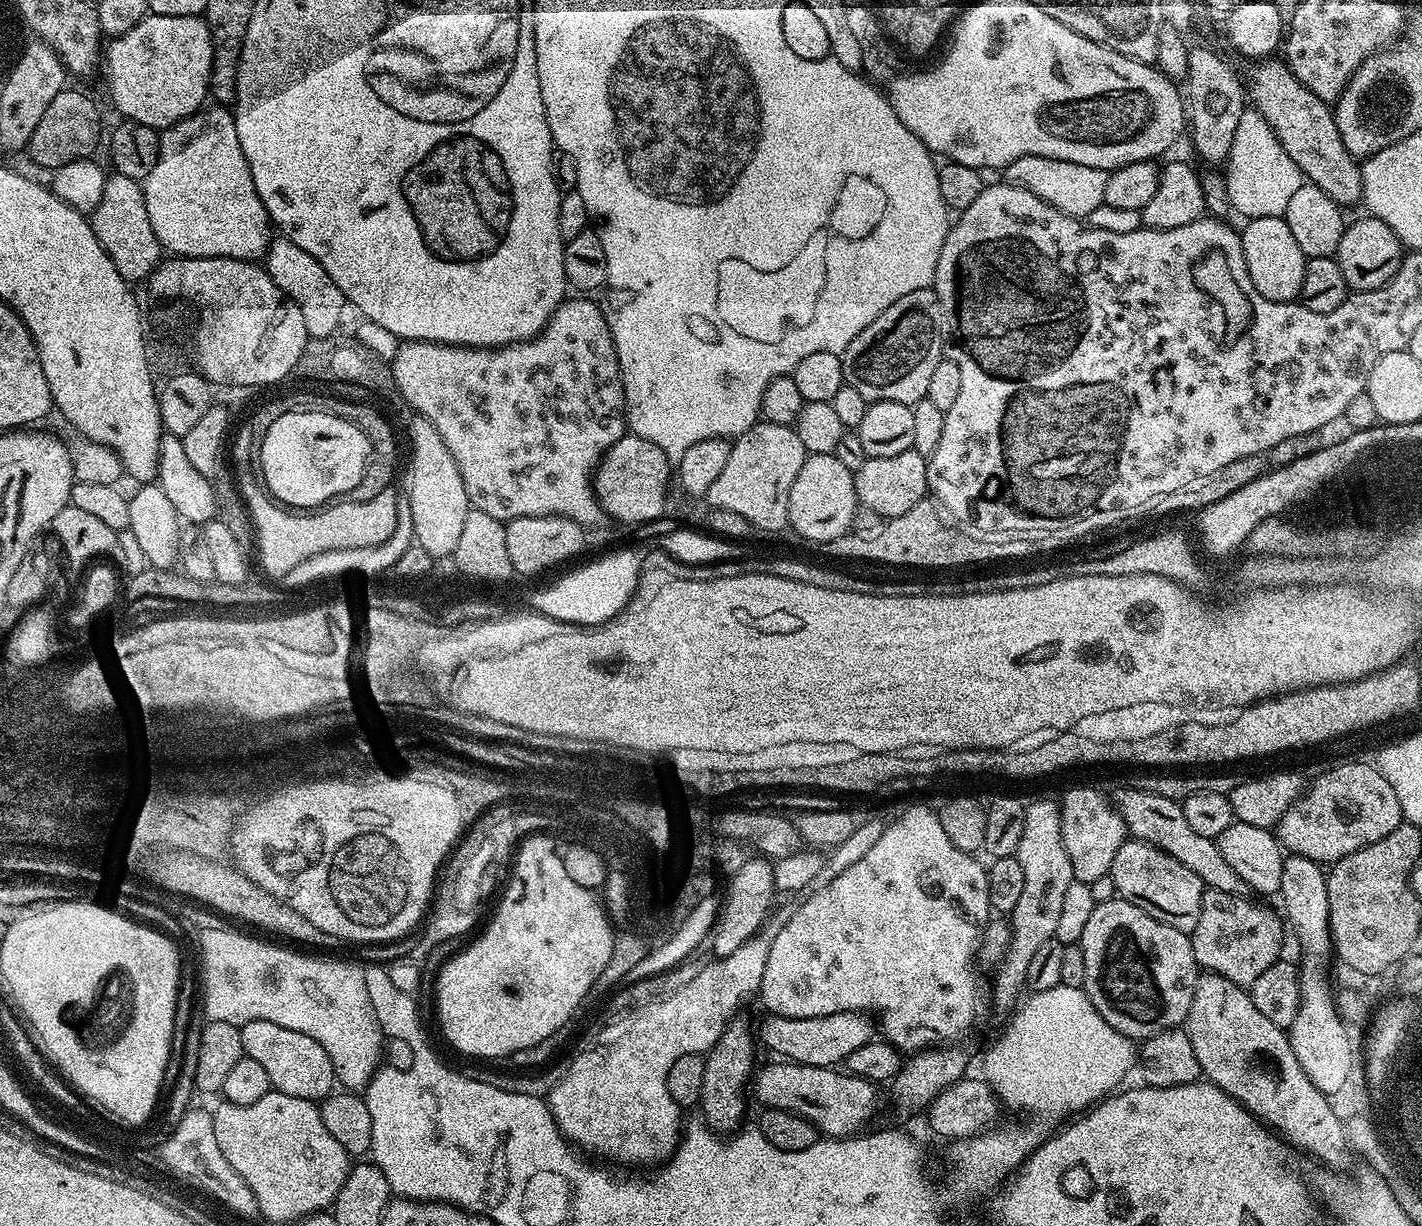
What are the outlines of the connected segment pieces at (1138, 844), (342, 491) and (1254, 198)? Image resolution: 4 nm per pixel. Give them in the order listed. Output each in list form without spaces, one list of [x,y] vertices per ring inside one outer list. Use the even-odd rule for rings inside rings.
[[[1135,838],[1125,839],[1118,854],[1114,854],[1110,875],[1119,899],[1146,910],[1146,914],[1158,918],[1158,922],[1166,922],[1166,926],[1174,926],[1174,930],[1189,934],[1194,926],[1198,926],[1198,914],[1202,914],[1202,898],[1206,886],[1198,874],[1190,870],[1190,866],[1182,866],[1178,858],[1163,852],[1157,844]]]
[[[295,411],[282,415],[268,430],[262,442],[261,466],[265,486],[281,505],[292,510],[316,510],[337,498],[347,497],[368,465],[370,455],[368,436],[349,420],[334,417],[330,413]]]
[[[1245,110],[1242,118],[1238,118],[1236,141],[1230,146],[1227,168],[1224,184],[1228,187],[1228,200],[1244,218],[1283,216],[1286,206],[1290,206],[1290,197],[1302,183],[1300,168],[1294,158],[1286,154],[1272,128],[1255,110]]]

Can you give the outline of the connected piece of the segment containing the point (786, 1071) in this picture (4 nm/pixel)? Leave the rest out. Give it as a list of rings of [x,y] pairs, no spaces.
[[[776,1063],[780,1064],[768,1064],[755,1073],[754,1086],[756,1084],[756,1096],[761,1100],[761,1105],[798,1114],[828,1138],[852,1138],[869,1127],[867,1124],[876,1112],[877,1085],[873,1081],[853,1076],[849,1071],[837,1070],[835,1067]]]

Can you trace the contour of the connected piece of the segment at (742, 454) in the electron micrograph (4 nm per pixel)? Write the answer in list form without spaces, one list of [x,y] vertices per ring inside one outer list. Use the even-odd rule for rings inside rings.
[[[757,422],[750,430],[735,437],[730,462],[710,486],[706,497],[712,508],[742,514],[753,529],[780,532],[789,527],[788,503],[796,479],[810,453],[802,446],[795,427],[787,424]]]

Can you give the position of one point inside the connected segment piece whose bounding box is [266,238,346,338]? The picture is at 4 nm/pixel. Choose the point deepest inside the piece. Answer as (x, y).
(300, 277)

